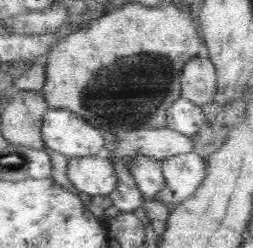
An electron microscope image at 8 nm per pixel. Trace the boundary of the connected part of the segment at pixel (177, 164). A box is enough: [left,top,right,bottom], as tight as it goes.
[154,152,207,208]

